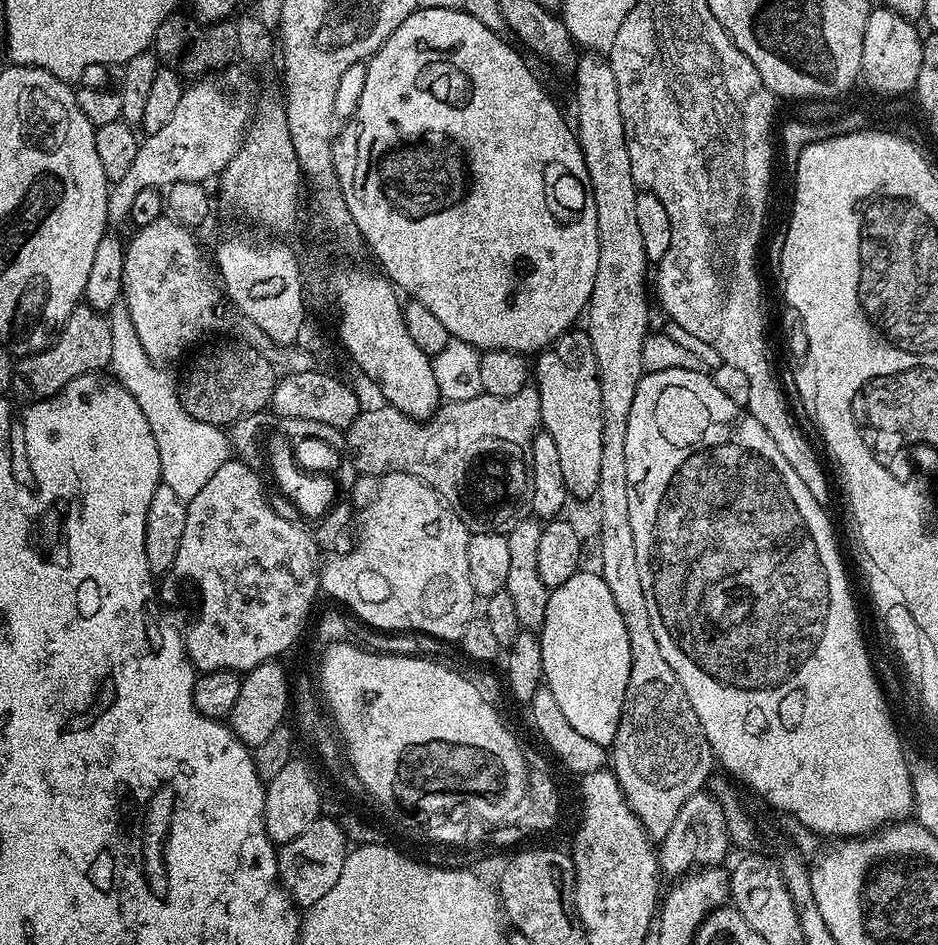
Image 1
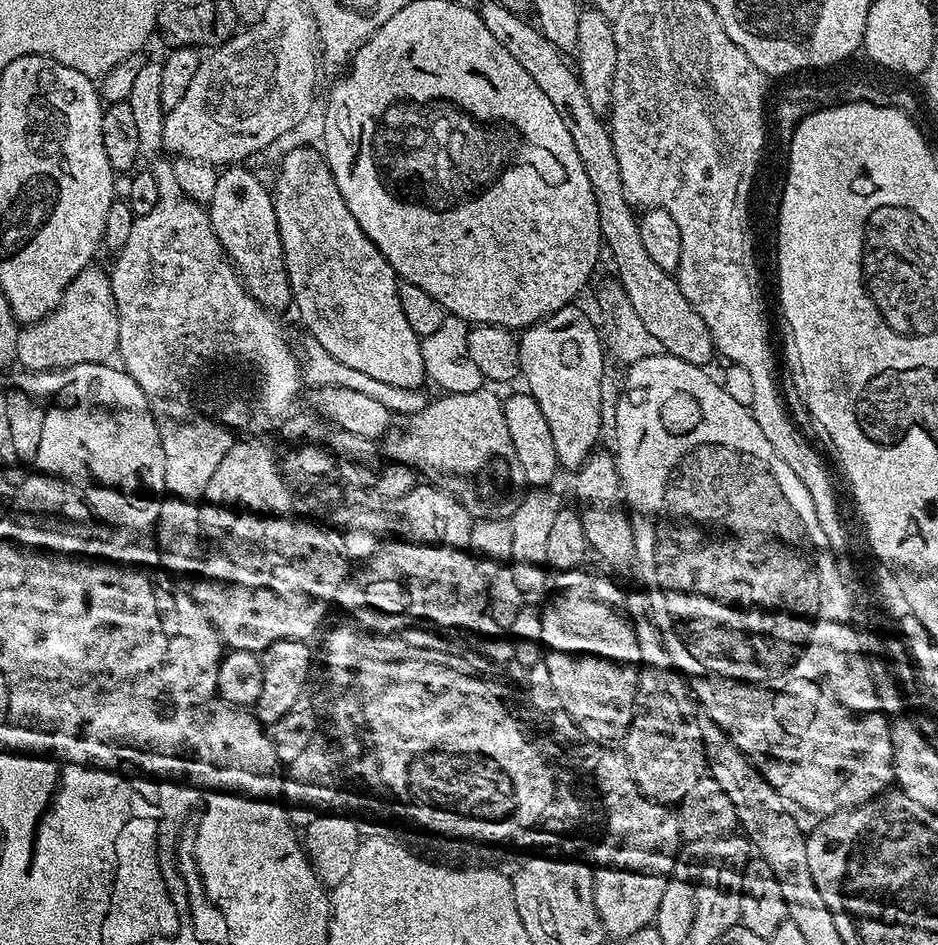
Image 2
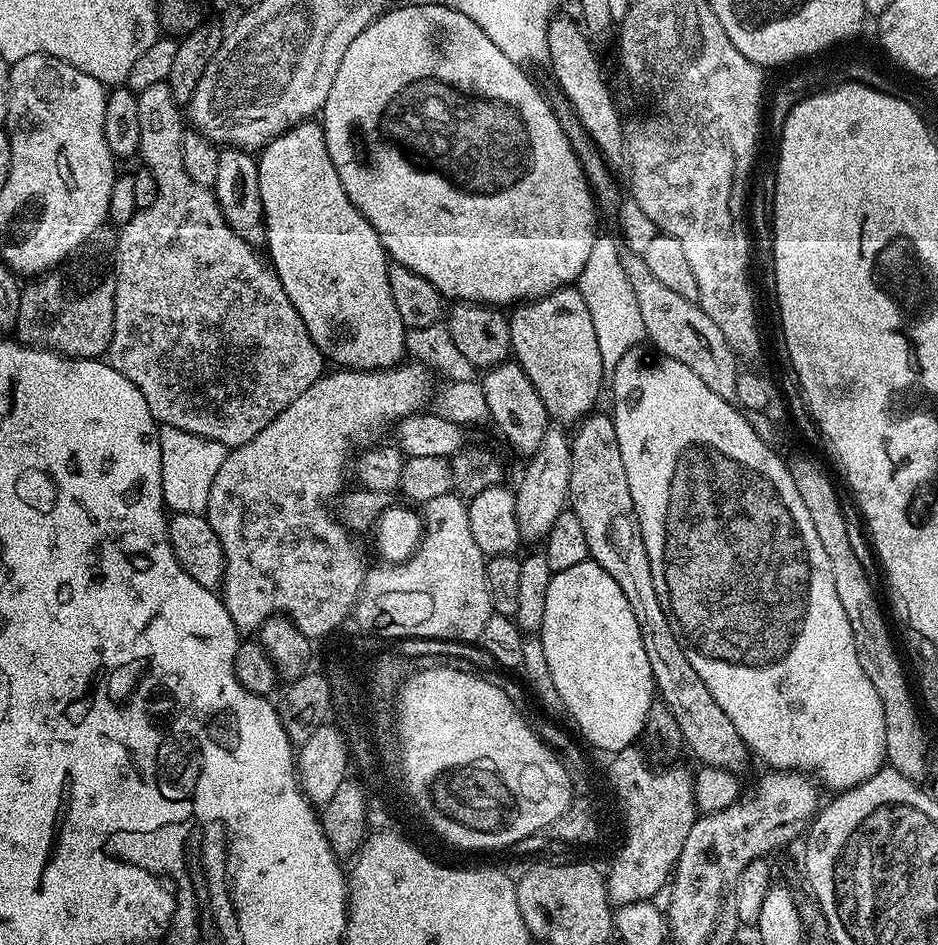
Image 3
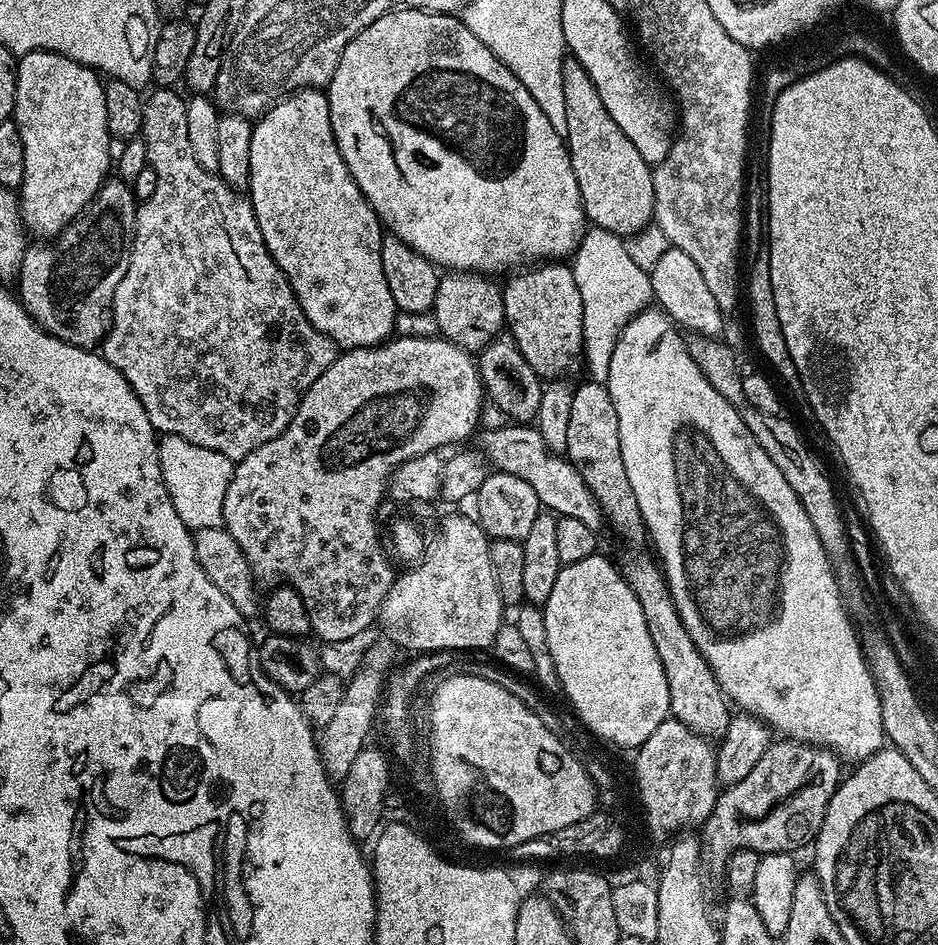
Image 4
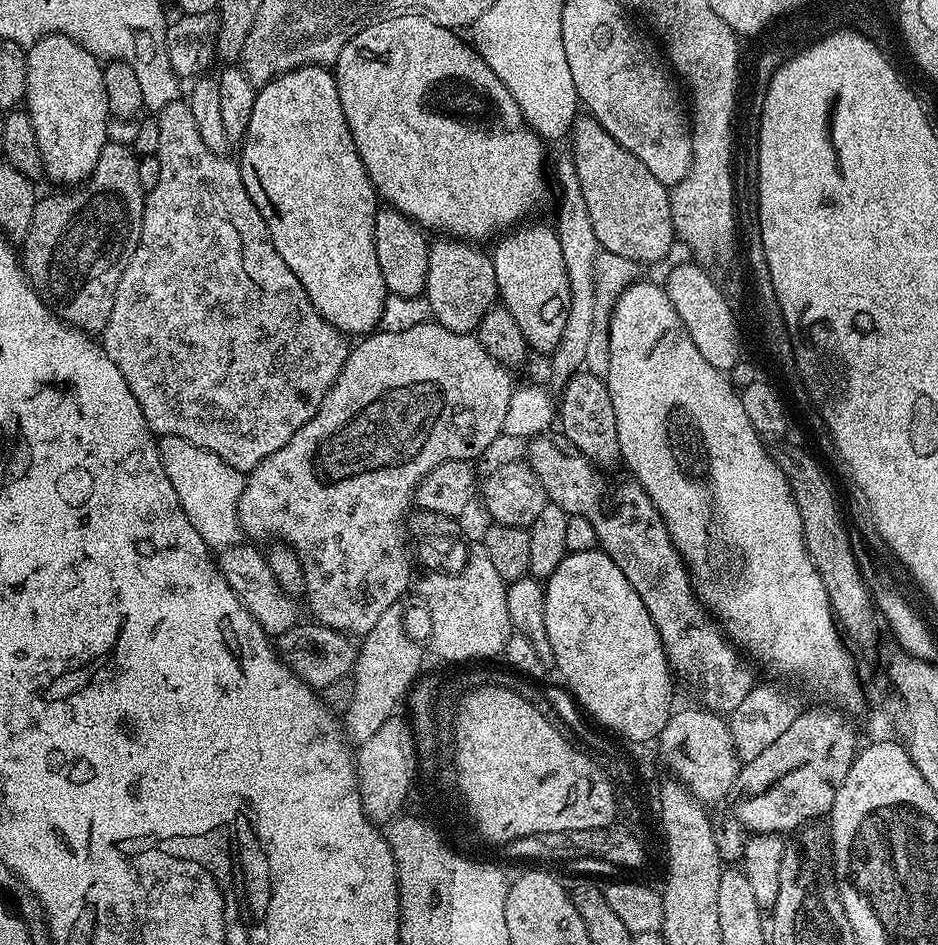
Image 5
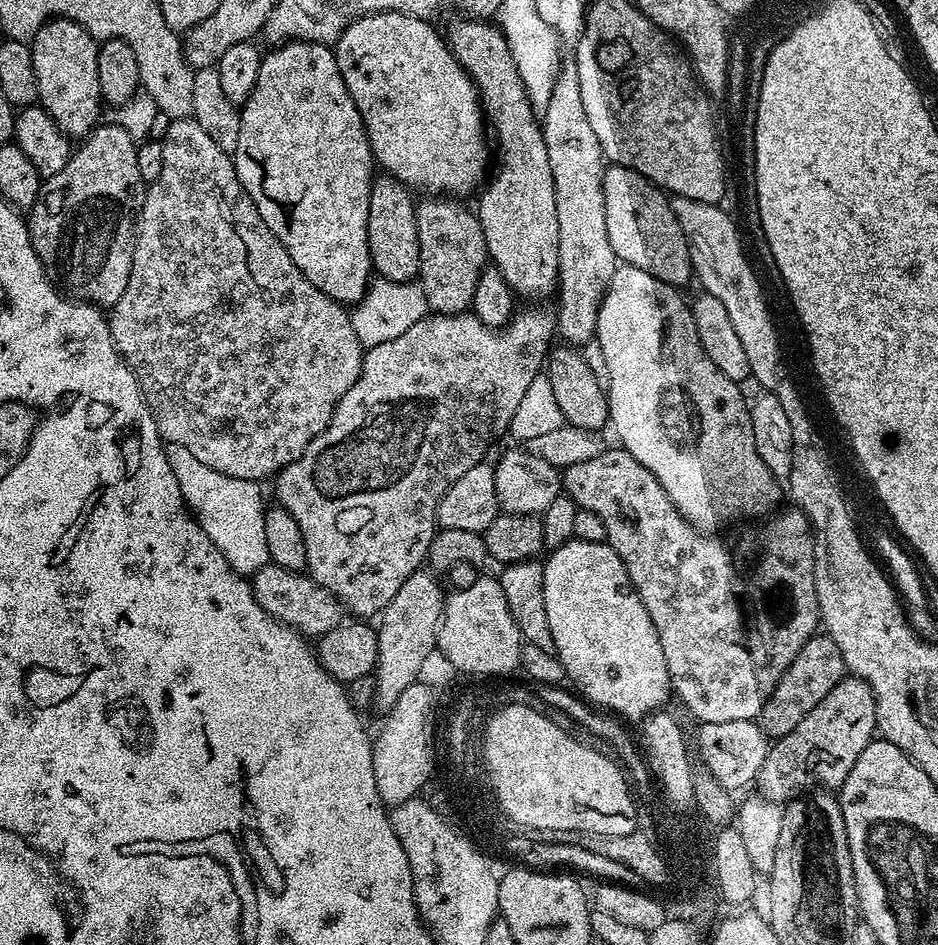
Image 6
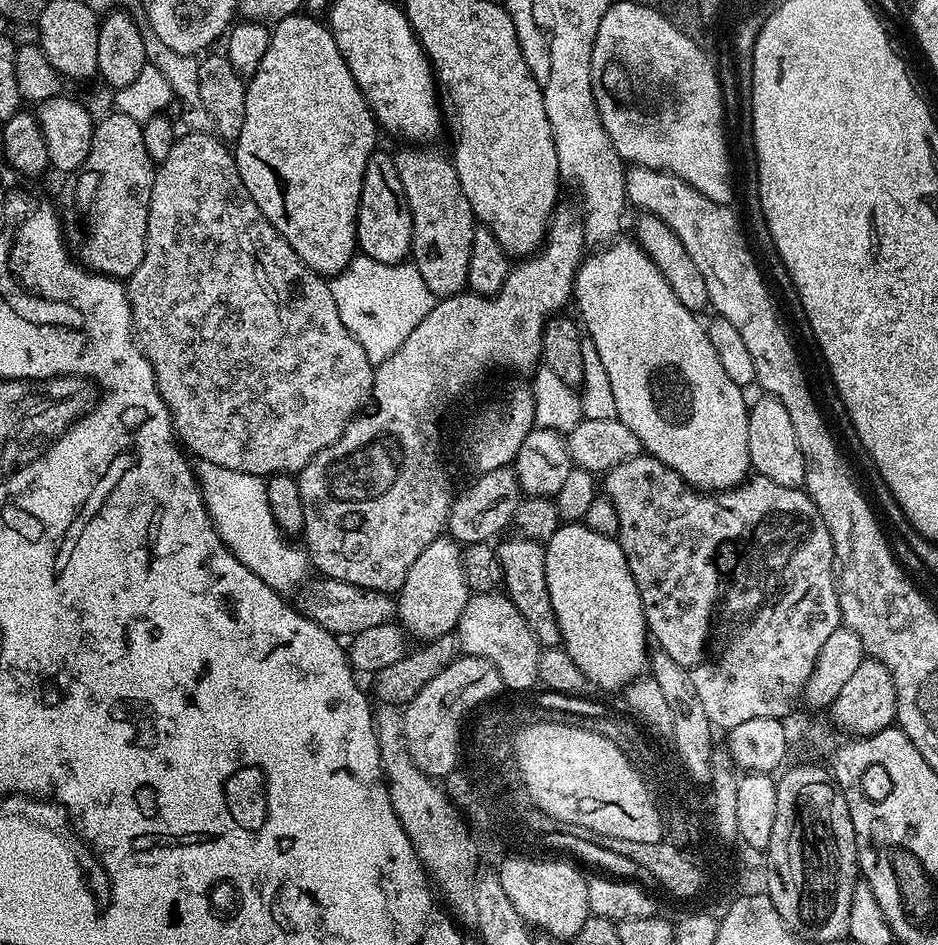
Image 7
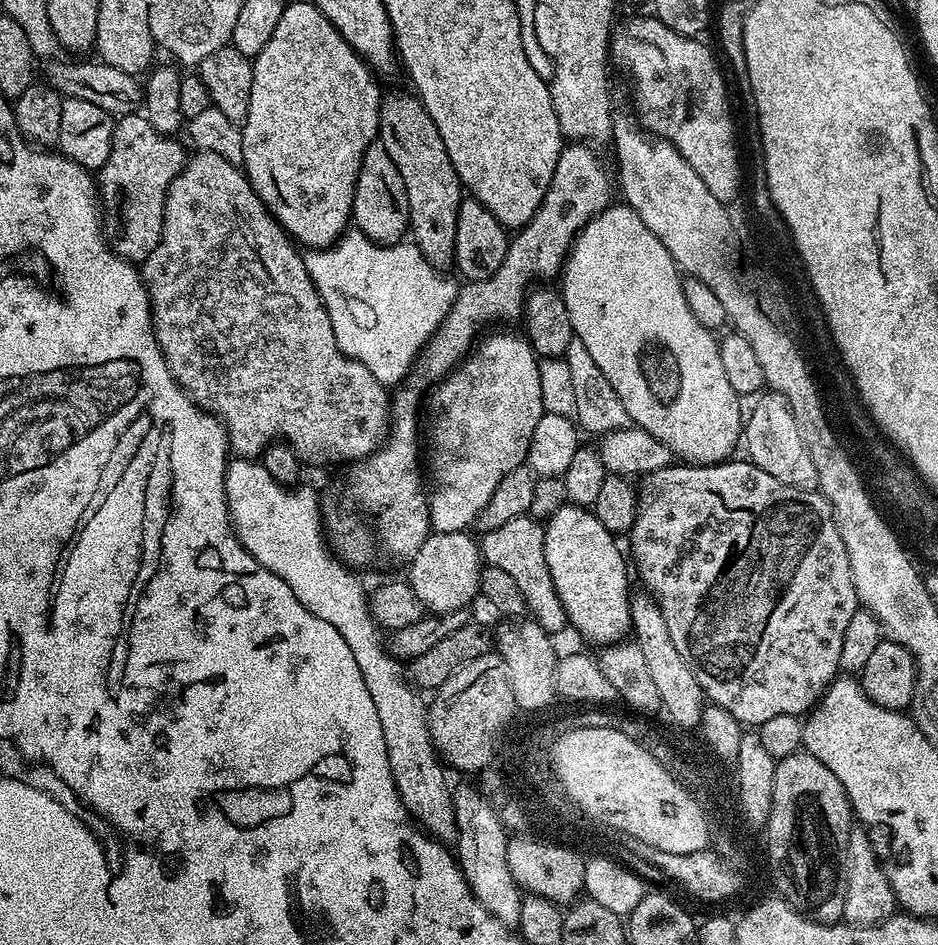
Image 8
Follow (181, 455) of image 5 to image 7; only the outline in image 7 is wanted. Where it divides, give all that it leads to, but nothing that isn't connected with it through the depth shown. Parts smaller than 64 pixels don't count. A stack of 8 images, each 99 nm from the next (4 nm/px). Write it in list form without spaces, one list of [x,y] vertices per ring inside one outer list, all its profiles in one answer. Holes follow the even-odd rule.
[[[196,460],[194,471],[212,525],[234,558],[238,558],[246,570],[254,570],[275,592],[295,593],[309,579],[310,561],[303,547],[288,544],[289,537],[274,522],[266,498],[265,477],[242,474],[242,470],[226,470],[205,460]]]

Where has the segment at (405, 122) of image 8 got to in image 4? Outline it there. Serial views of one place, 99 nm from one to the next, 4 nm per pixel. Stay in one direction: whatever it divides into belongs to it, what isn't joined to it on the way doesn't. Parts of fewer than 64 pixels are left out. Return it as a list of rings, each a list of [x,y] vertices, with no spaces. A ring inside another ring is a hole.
[[[445,271],[438,282],[438,298],[432,312],[436,315],[439,335],[462,350],[479,354],[495,336],[505,331],[504,294],[495,279],[478,272]]]

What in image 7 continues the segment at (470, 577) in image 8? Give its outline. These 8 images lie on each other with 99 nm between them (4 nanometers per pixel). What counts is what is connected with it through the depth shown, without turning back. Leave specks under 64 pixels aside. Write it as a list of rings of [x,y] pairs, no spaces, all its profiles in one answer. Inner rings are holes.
[[[445,534],[430,542],[430,546],[414,558],[414,566],[410,566],[410,574],[406,574],[406,582],[399,590],[394,612],[400,627],[409,637],[416,639],[417,636],[420,642],[437,640],[455,633],[456,623],[462,618],[462,610],[466,610],[469,595],[461,545]]]

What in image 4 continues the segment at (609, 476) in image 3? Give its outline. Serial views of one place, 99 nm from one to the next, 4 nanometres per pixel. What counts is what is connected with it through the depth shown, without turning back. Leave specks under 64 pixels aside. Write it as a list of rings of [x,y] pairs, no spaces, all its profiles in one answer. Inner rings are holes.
[[[585,382],[576,384],[570,402],[570,426],[566,430],[566,458],[582,474],[582,482],[590,488],[604,515],[607,527],[612,527],[632,548],[638,548],[646,542],[644,519],[638,510],[630,478],[626,478],[626,465],[622,463],[622,442],[618,438],[618,410],[610,398],[607,387],[602,384]],[[632,552],[622,563],[622,571],[630,590],[634,590],[634,598],[638,598],[638,606],[642,606],[646,630],[650,630],[650,639],[654,641],[654,650],[658,650],[662,671],[666,674],[666,686],[670,686],[671,719],[682,722],[699,736],[724,737],[734,715],[733,709],[706,658],[702,658],[698,646],[694,646],[690,634],[686,634],[686,626],[682,626],[682,618],[678,618],[678,610],[660,566],[650,556],[648,558],[642,552]]]

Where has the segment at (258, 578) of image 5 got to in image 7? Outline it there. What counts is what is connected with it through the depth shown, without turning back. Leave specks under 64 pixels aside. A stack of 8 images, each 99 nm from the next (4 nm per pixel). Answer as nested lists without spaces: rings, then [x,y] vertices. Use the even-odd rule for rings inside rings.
[[[327,578],[309,579],[295,593],[294,607],[296,611],[301,612],[306,618],[310,618],[337,638],[351,638],[357,632],[370,630],[370,626],[389,623],[394,616],[394,600],[389,593],[366,590],[353,584]]]

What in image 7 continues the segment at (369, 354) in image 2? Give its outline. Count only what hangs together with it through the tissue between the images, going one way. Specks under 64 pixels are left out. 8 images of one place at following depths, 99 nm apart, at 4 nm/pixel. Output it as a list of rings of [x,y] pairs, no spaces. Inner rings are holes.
[[[297,14],[288,16],[285,20],[275,21],[271,29],[270,46],[266,46],[266,54],[260,60],[258,70],[246,84],[246,119],[242,122],[242,134],[234,141],[234,155],[238,174],[242,174],[242,182],[246,190],[250,190],[250,198],[258,202],[258,210],[262,210],[270,226],[274,226],[274,230],[278,230],[278,234],[282,234],[282,238],[290,242],[294,254],[302,258],[304,265],[314,270],[319,276],[331,278],[337,276],[342,270],[346,270],[346,266],[358,252],[356,247],[358,202],[362,194],[362,178],[366,174],[366,162],[370,162],[373,152],[378,148],[376,144],[378,125],[376,117],[372,115],[372,107],[366,102],[358,82],[354,82],[354,74],[350,74],[350,66],[346,66],[327,23],[320,21],[319,24],[314,17],[304,15]]]

